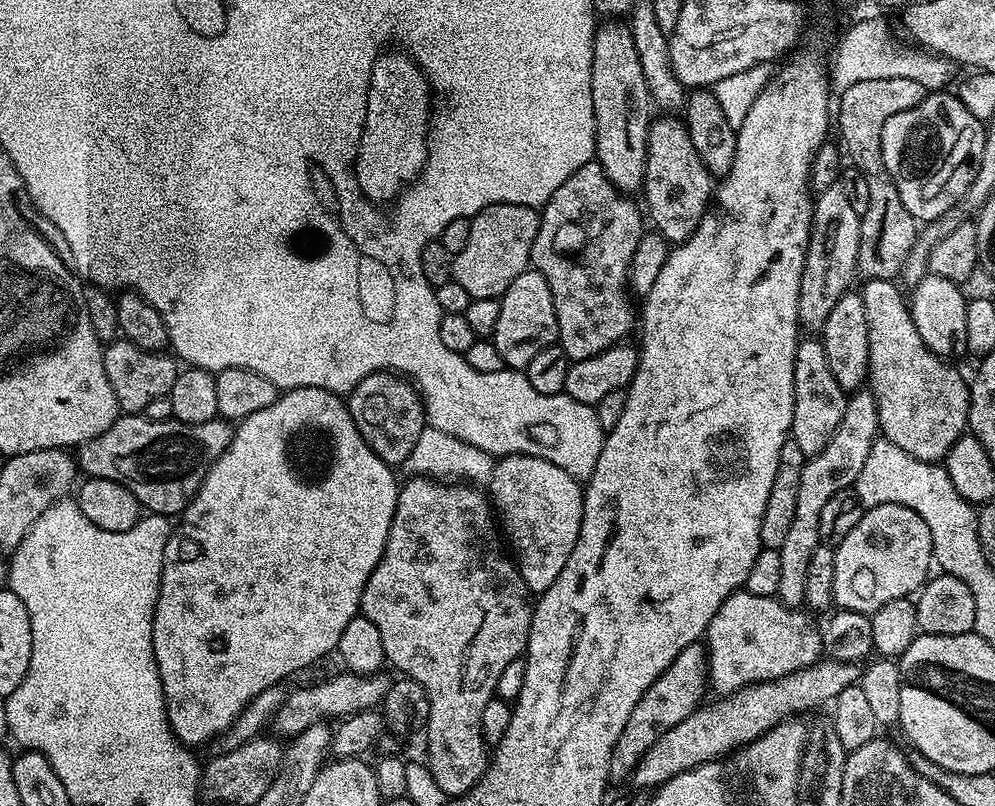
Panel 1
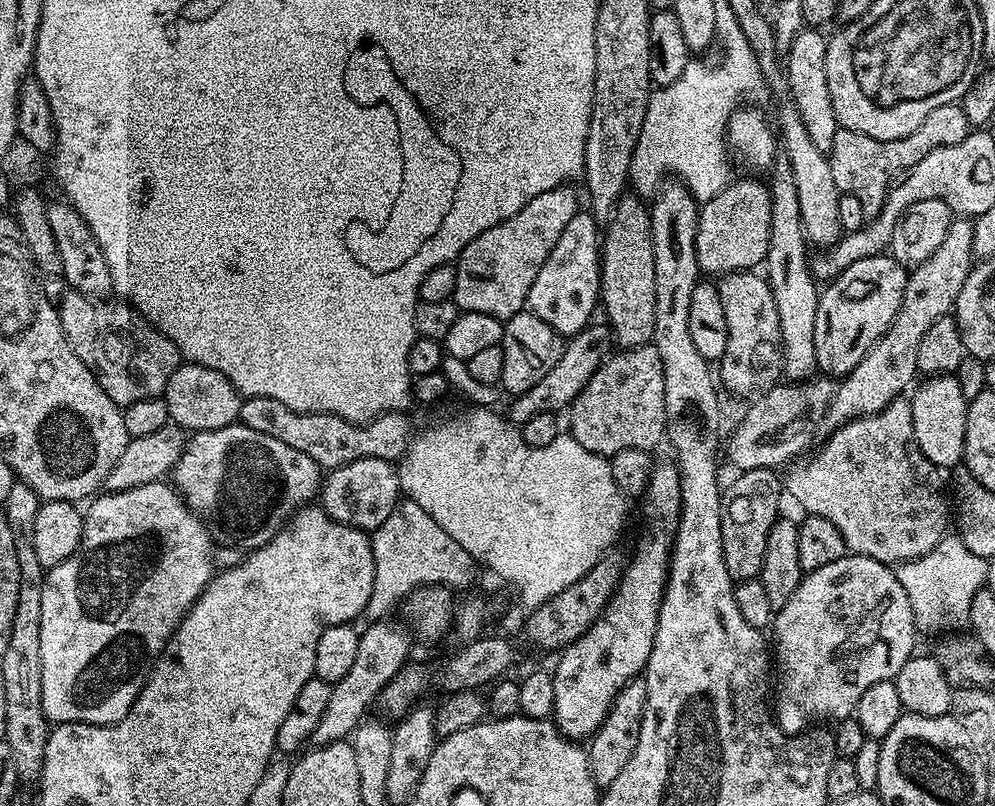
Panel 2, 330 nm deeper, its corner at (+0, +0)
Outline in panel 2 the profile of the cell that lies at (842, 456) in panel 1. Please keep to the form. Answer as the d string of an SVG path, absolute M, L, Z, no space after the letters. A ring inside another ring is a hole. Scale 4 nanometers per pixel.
M953 219L950 230L946 238L942 238L938 250L934 250L934 254L930 254L926 262L922 262L917 268L907 273L905 293L902 294L901 306L891 326L854 366L852 372L836 384L836 393L832 395L832 401L824 415L822 428L825 433L831 434L836 428L860 416L869 416L882 411L886 405L903 397L913 387L912 379L918 376L916 363L922 334L926 334L926 330L930 330L930 326L934 326L938 318L949 315L955 309L958 294L966 278L972 273L973 238L971 219Z

